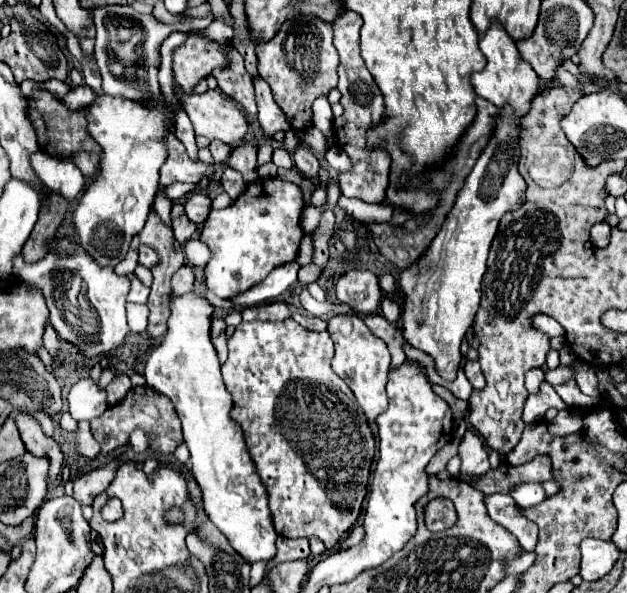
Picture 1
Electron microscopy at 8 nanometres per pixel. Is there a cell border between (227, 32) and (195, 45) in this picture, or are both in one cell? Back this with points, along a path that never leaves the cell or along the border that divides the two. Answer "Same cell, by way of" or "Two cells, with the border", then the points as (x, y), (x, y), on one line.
Two cells, with the border (200, 33), (203, 35), (203, 37), (211, 41), (217, 42), (221, 47)

